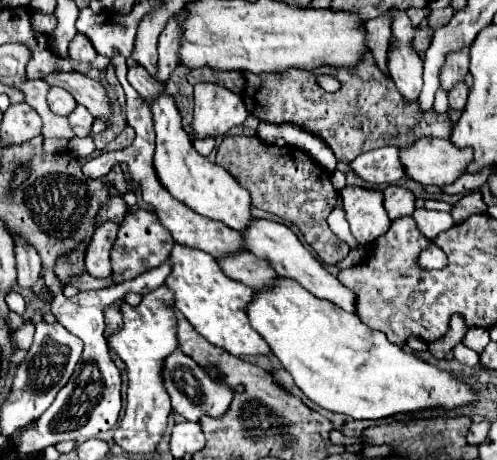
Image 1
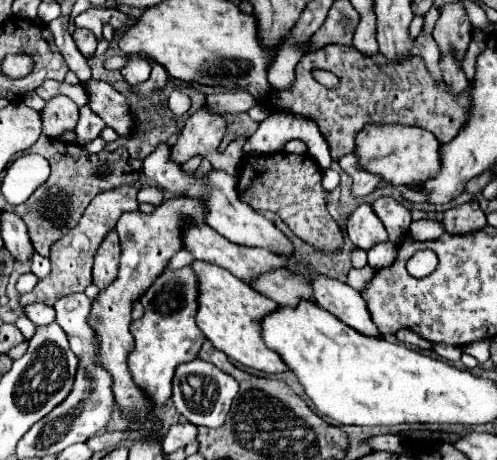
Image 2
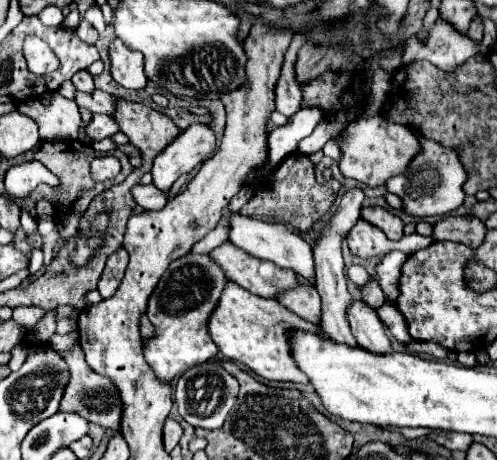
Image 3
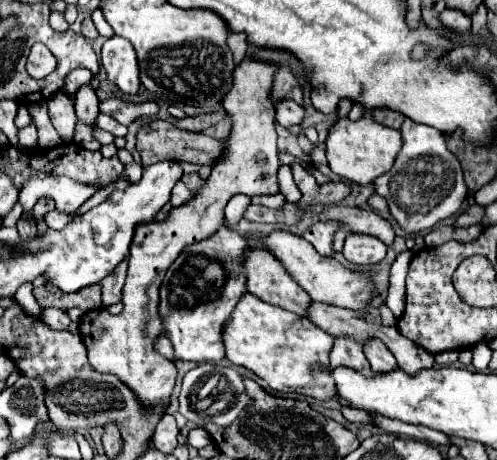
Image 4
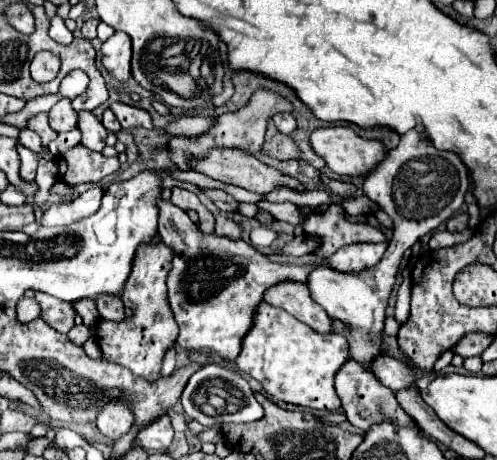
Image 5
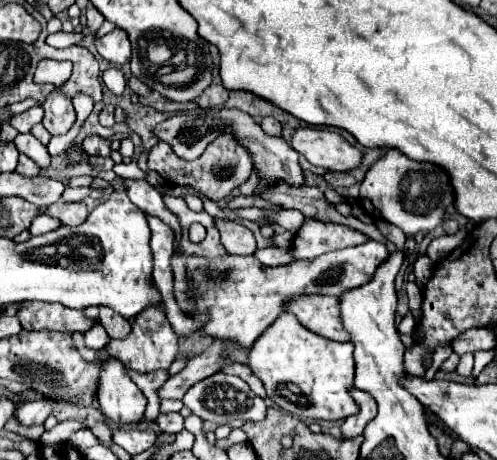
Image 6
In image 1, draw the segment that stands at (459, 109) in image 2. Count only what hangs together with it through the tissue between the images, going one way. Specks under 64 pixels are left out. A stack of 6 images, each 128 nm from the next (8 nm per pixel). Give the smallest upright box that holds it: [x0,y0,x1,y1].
[242,56,452,164]

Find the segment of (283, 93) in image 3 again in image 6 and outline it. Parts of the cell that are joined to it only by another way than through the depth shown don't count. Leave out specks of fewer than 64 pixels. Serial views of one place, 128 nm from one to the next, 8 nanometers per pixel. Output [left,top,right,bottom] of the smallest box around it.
[262,116,282,136]

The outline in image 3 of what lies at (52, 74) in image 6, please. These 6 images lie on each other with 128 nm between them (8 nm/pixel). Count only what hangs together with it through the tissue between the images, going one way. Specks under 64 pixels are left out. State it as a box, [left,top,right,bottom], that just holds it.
[24,36,58,76]

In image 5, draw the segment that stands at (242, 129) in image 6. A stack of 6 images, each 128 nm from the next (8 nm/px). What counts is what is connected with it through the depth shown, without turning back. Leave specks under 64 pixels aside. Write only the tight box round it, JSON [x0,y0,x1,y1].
[110,102,212,136]

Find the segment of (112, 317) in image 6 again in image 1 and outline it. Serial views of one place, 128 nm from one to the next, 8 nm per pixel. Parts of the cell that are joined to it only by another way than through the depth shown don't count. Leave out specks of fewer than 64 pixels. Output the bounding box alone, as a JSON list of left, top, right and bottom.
[86,222,118,278]

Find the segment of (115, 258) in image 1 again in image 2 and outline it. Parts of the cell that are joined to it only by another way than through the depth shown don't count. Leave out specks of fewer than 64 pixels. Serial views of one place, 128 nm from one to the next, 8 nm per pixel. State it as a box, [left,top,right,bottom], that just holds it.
[90,196,204,430]

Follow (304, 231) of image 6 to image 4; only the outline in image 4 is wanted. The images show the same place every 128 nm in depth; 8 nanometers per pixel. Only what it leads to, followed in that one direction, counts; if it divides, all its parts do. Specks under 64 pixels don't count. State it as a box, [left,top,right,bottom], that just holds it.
[252,194,396,252]

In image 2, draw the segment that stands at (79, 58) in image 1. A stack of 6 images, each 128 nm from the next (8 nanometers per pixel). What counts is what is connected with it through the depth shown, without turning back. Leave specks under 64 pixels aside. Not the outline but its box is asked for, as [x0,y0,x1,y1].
[72,28,96,58]

